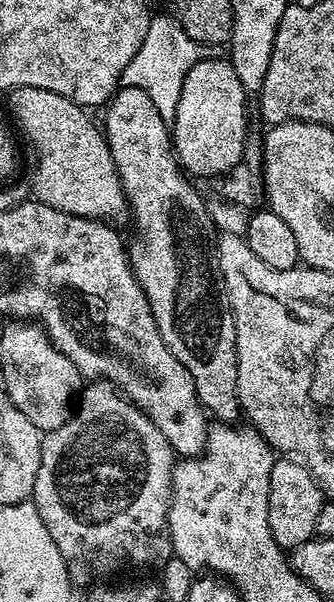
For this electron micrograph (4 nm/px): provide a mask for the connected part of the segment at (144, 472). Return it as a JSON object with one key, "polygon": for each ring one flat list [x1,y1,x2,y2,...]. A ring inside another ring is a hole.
{"polygon":[[105,380,90,383,84,389,73,415,59,430,44,433,31,503,39,510,55,546,59,546,74,585,89,586,104,581,104,576,141,568,144,564,157,570,174,557,169,533,174,463,173,448,163,438,159,426]]}

